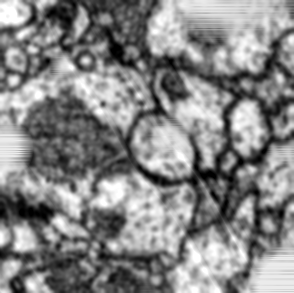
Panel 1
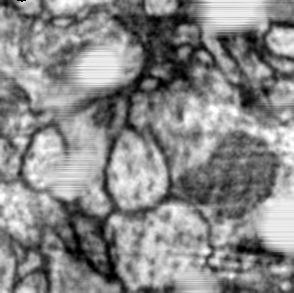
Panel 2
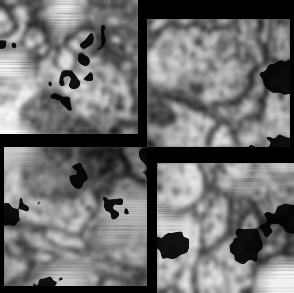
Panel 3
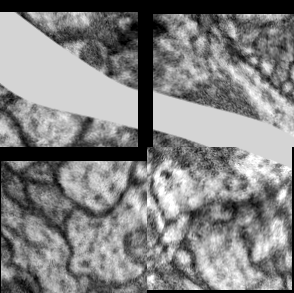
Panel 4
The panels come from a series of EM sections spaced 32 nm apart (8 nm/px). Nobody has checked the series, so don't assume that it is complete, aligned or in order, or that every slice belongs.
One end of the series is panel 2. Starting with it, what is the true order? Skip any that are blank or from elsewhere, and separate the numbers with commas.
2, 1, 3, 4

